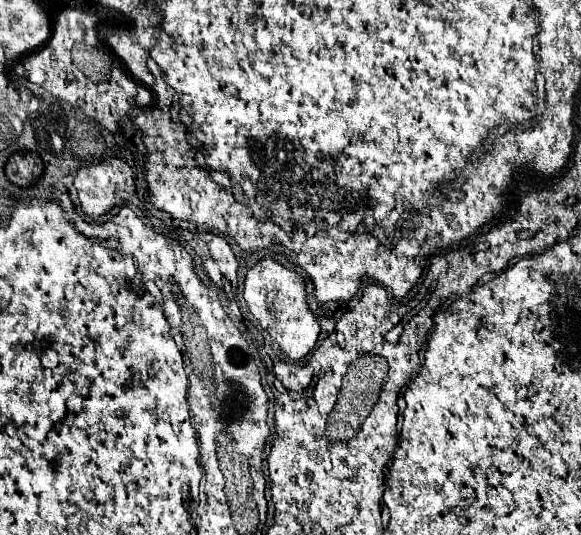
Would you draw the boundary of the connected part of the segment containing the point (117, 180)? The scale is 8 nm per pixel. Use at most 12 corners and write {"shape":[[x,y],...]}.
{"shape":[[117,157],[81,167],[83,213],[101,217],[135,195],[133,171]]}

